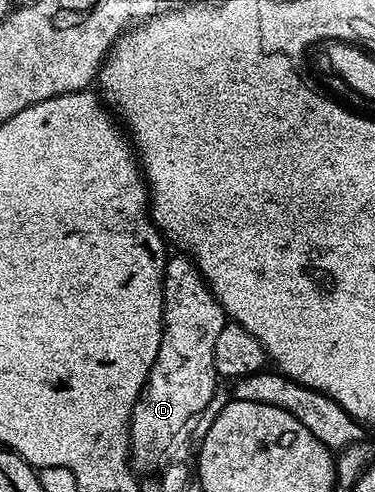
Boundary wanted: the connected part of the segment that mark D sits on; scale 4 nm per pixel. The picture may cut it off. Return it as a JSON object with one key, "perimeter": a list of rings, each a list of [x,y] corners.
{"perimeter":[[[182,252],[172,253],[163,273],[161,348],[157,348],[157,360],[153,360],[147,383],[131,413],[129,461],[136,473],[152,473],[149,471],[162,463],[164,452],[176,443],[187,424],[200,415],[214,396],[217,375],[213,348],[217,348],[217,336],[221,336],[221,328],[228,321],[227,311],[213,296],[194,261]]]}

